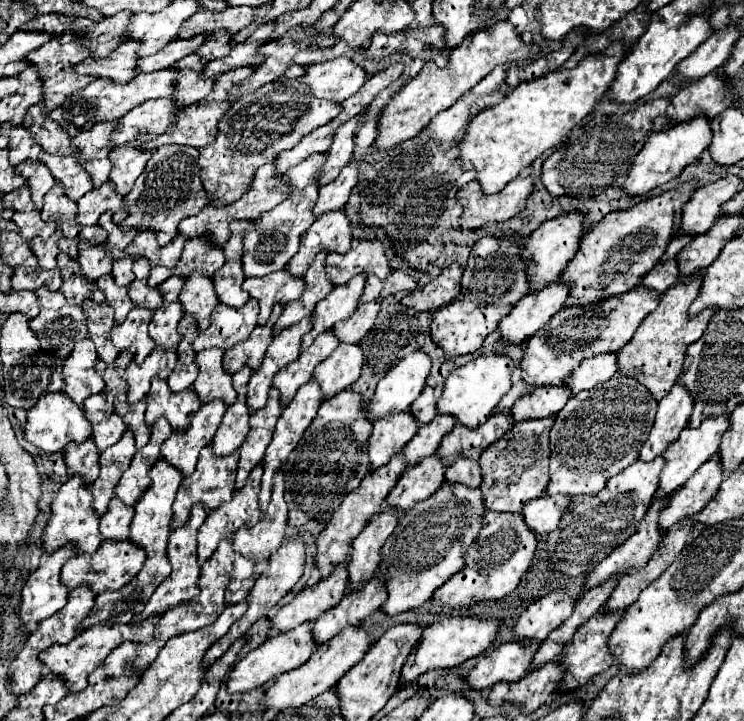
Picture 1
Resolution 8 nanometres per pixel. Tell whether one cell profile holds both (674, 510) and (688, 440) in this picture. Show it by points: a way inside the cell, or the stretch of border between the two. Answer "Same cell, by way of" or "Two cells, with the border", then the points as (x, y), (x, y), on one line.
Two cells, with the border (666, 500), (679, 486), (686, 484), (687, 480), (690, 480), (691, 476), (694, 476), (695, 472), (705, 462), (718, 455)

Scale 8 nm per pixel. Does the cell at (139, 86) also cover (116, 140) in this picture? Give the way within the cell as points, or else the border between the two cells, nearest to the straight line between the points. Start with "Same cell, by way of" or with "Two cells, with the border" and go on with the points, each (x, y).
Two cells, with the border (118, 121), (119, 118), (126, 116), (127, 112), (139, 107), (143, 102), (147, 102), (147, 100), (171, 97)

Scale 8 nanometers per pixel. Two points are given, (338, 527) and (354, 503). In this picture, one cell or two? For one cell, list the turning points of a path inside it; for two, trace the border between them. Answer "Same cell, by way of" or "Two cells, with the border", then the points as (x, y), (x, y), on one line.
Same cell, by way of (345, 514)

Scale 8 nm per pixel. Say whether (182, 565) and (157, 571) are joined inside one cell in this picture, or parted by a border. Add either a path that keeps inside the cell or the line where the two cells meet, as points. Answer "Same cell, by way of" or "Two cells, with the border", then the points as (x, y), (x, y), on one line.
Two cells, with the border (132, 623), (134, 617), (143, 612), (144, 605), (147, 605), (155, 590), (172, 572), (170, 560), (167, 558), (167, 546), (172, 531)

